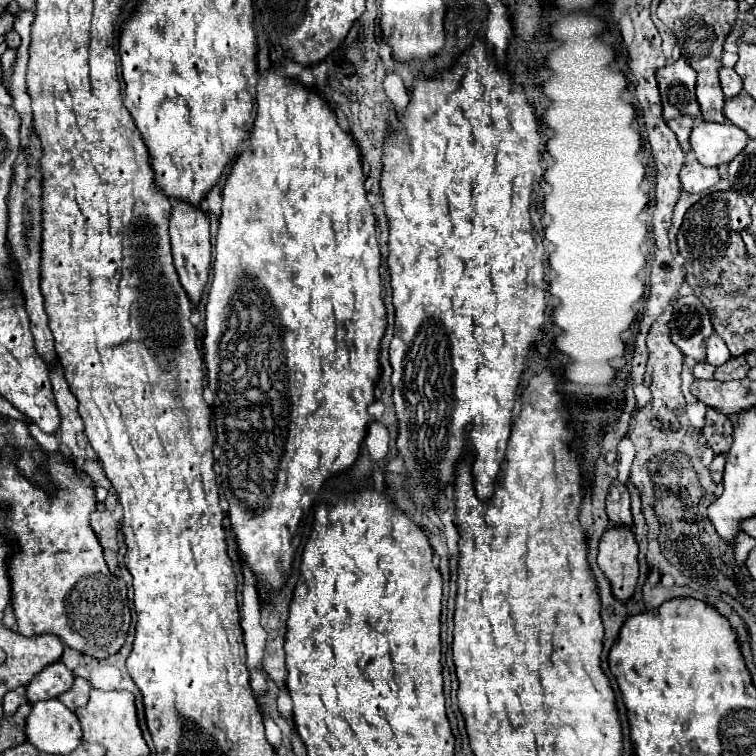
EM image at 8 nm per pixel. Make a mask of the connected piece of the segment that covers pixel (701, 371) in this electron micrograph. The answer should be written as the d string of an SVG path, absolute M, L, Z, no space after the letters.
M700 361L700 363L694 365L694 377L696 377L696 379L712 379L714 369L716 369L714 365L710 365L710 363L706 363L706 361Z

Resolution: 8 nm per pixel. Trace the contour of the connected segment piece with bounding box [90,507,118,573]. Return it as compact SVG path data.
M98 507L92 515L90 515L90 525L94 529L94 533L100 539L100 545L104 549L104 559L110 567L112 573L118 571L118 523L112 519L112 513L106 507Z

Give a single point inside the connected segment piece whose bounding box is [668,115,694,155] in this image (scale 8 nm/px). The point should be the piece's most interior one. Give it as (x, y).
(682, 125)

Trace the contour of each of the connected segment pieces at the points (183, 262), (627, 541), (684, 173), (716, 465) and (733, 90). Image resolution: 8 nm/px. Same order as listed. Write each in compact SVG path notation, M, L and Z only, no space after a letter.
M176 201L172 207L172 219L170 219L170 241L172 241L172 257L174 267L178 271L180 283L184 291L188 293L192 305L198 305L204 293L204 287L208 283L210 275L210 223L202 209L188 205L184 201Z
M612 527L602 535L598 549L598 565L610 581L612 593L626 603L634 595L638 581L638 545L632 529Z
M690 159L680 171L680 183L688 193L700 193L720 181L716 167L704 167L696 159Z
M716 455L716 457L714 457L714 461L712 461L710 471L712 471L712 479L714 479L714 483L720 483L720 481L722 481L724 461L726 461L726 457L724 457L724 455Z
M722 67L722 69L720 69L720 87L722 87L724 95L726 95L728 99L732 99L734 95L740 95L740 91L742 91L742 81L740 81L740 77L738 77L738 73L736 73L734 69Z

